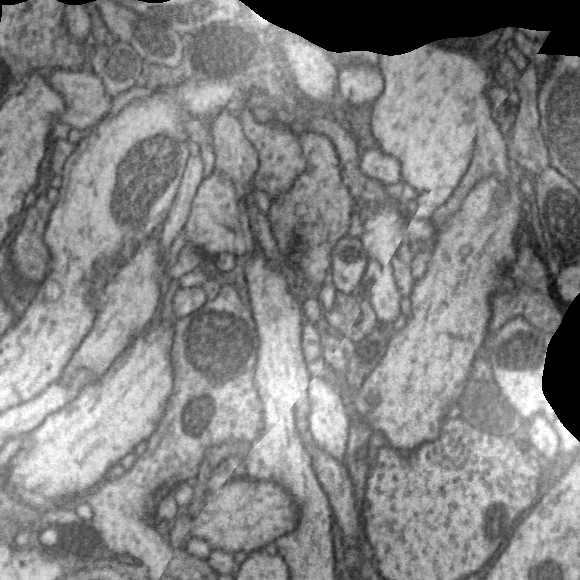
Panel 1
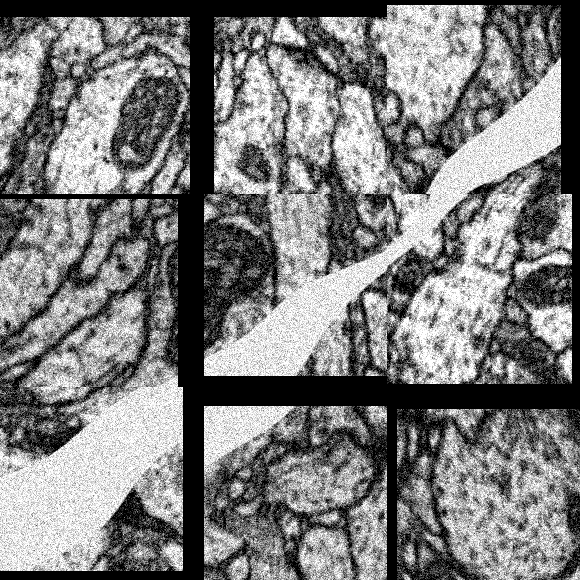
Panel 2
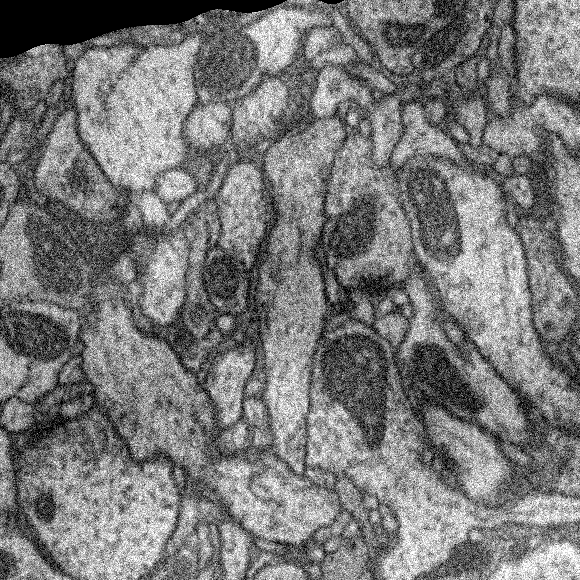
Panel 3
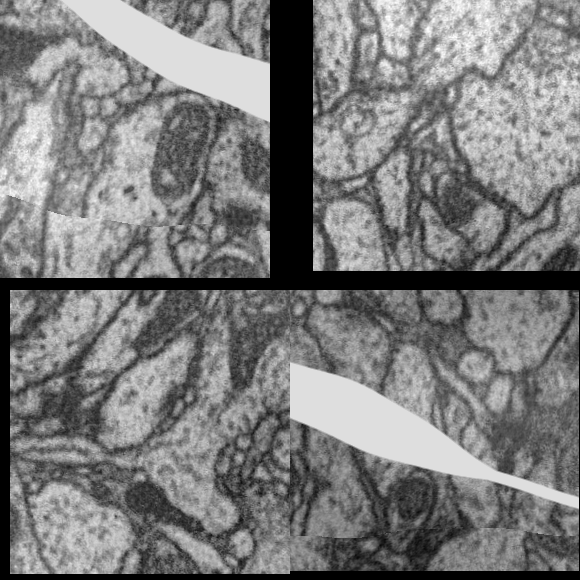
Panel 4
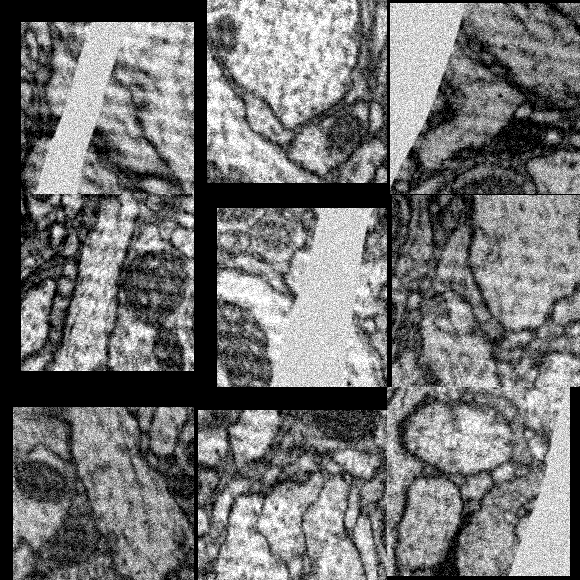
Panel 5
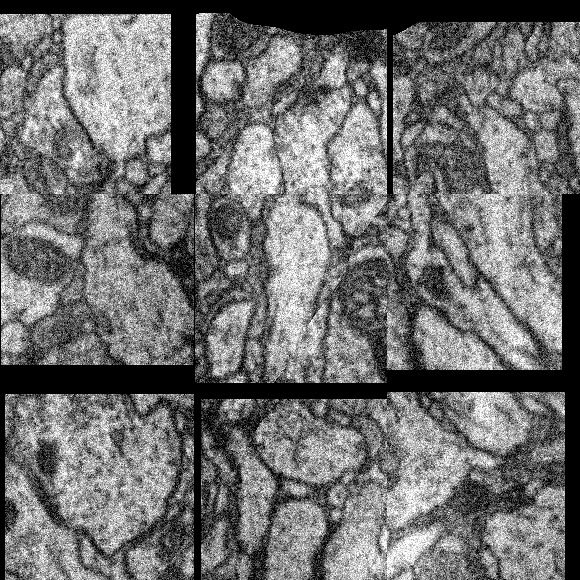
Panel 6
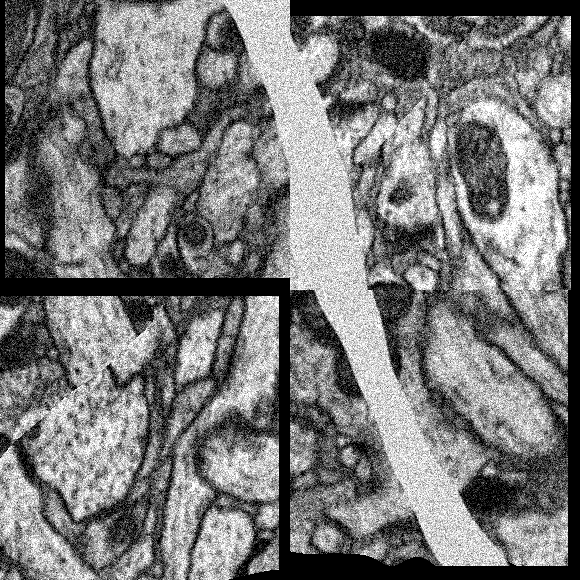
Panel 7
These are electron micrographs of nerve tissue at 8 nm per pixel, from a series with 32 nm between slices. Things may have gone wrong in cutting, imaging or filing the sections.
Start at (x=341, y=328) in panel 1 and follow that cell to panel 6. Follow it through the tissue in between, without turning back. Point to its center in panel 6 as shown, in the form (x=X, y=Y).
(x=207, y=294)

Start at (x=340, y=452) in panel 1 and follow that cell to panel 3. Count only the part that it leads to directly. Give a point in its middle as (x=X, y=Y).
(x=226, y=378)

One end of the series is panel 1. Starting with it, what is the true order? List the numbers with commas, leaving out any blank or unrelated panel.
1, 5, 7, 2, 6, 4, 3

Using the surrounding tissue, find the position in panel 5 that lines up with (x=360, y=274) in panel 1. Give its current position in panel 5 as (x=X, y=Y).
(x=30, y=209)

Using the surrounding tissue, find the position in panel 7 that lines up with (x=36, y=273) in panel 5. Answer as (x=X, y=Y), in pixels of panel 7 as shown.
(x=201, y=305)

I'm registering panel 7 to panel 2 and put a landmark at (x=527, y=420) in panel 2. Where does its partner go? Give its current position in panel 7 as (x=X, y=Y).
(x=41, y=387)

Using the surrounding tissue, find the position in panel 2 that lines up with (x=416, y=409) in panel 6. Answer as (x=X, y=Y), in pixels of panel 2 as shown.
(x=136, y=377)

